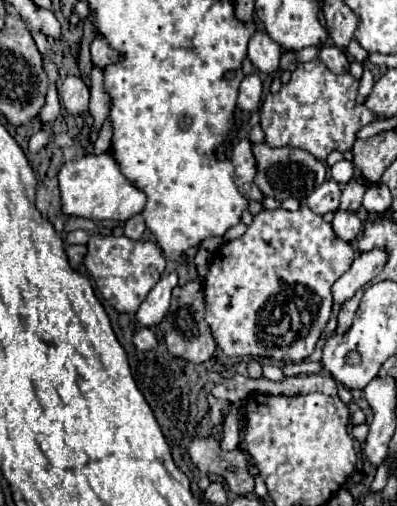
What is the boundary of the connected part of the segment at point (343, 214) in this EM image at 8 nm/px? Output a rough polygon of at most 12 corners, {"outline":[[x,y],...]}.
{"outline":[[338,210],[332,228],[338,238],[352,242],[362,222],[356,212]]}

